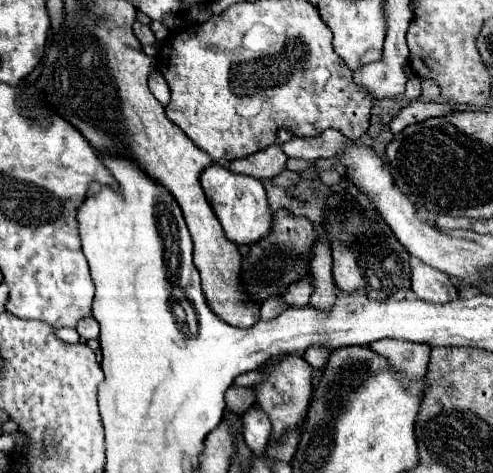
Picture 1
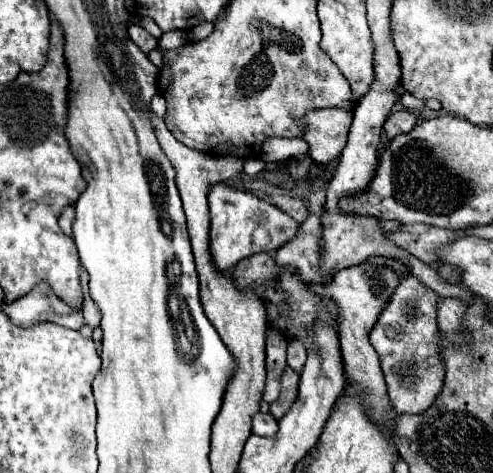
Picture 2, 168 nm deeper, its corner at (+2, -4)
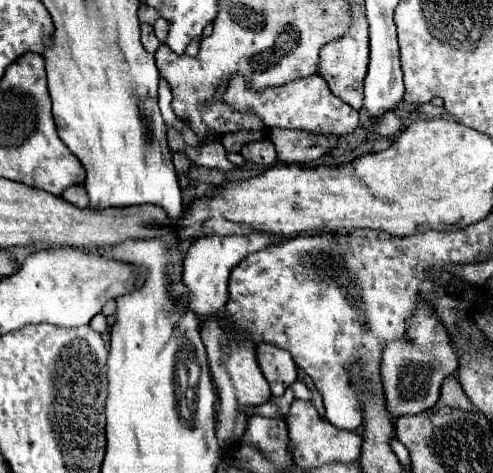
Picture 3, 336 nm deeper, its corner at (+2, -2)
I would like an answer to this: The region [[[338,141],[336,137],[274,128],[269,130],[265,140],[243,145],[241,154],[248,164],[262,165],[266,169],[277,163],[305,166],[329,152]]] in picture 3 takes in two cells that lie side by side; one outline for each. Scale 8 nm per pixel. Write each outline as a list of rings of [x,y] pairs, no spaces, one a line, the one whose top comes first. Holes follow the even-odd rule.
[[[279,128],[269,130],[268,138],[275,146],[279,164],[298,166],[316,161],[339,141],[336,137]]]
[[[268,137],[243,145],[241,154],[248,164],[262,165],[266,169],[278,163],[275,146]]]

